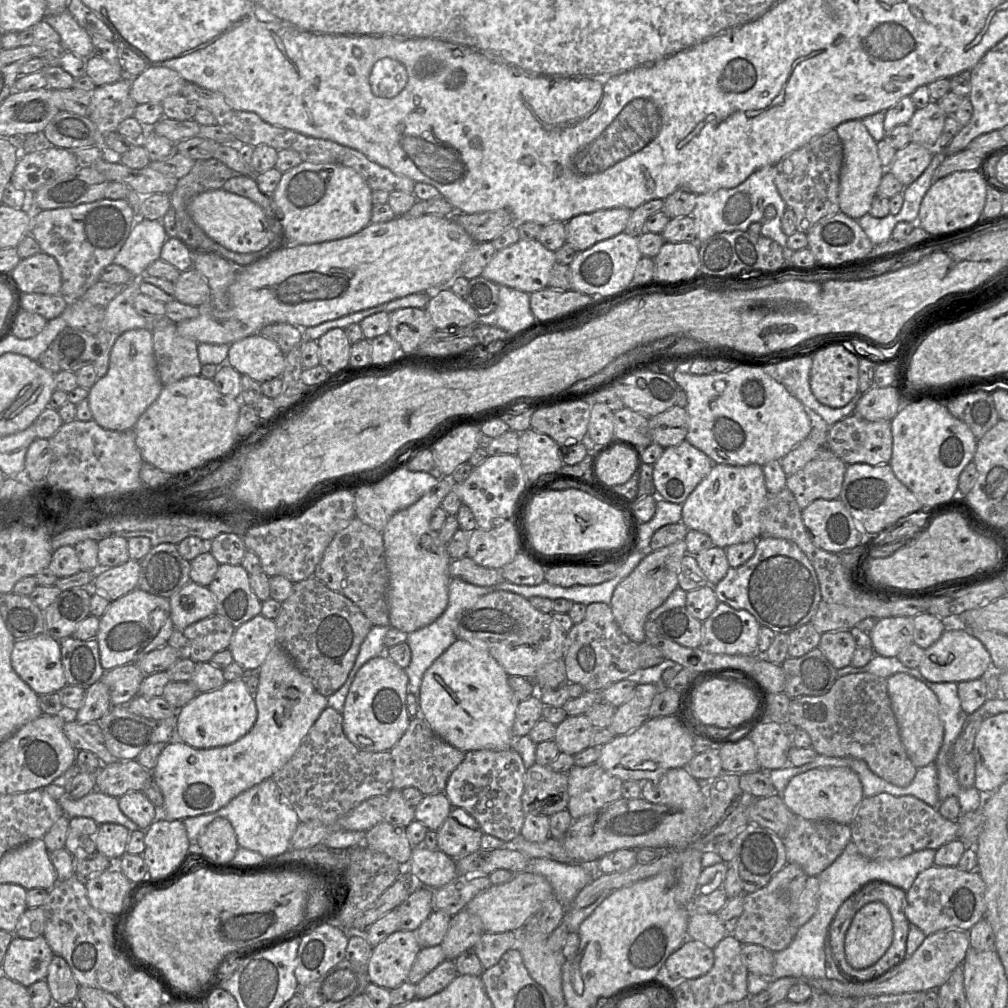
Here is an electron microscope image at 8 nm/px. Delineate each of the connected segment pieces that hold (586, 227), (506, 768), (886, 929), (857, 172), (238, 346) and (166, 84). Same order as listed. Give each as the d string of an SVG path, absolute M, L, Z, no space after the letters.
M615 207L583 213L565 222L566 242L581 252L626 229L631 209Z
M513 748L469 751L450 774L443 793L452 808L465 810L478 822L484 834L510 842L520 836L526 817L521 802L525 774L524 762Z
M875 901L864 905L855 914L846 934L844 949L854 969L876 963L887 951L893 938L893 923L888 908Z
M861 119L845 121L839 124L835 130L843 147L843 164L840 171L838 194L840 211L854 220L858 220L869 212L886 169L879 159L877 142L863 125Z
M254 334L230 344L227 363L261 384L281 377L285 354L274 341Z
M147 67L132 79L130 93L137 104L162 102L168 96L180 94L186 82L169 67Z

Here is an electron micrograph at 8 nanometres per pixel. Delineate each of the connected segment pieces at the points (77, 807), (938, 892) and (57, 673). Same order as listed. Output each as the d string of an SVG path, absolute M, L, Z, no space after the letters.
M94 789L79 799L72 798L66 791L59 797L64 815L68 818L88 817L98 825L115 823L136 831L139 827L132 822L119 808L118 798Z
M931 866L921 872L906 892L906 917L926 936L945 929L969 932L986 912L985 883L977 871L966 872L956 867Z
M46 633L16 640L11 663L18 676L38 695L58 692L67 685L60 641Z

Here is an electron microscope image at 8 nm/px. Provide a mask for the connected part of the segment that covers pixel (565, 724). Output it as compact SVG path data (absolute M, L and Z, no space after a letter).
M585 714L571 716L556 726L554 741L560 752L570 755L590 747L595 727Z

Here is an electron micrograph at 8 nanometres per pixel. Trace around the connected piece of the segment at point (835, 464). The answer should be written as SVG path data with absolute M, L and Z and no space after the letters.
M829 448L822 449L802 469L787 477L786 487L803 510L816 499L839 498L846 469L847 464Z

